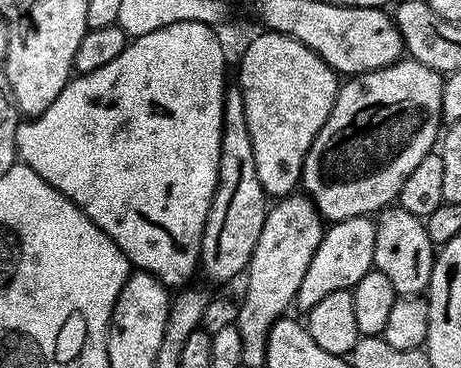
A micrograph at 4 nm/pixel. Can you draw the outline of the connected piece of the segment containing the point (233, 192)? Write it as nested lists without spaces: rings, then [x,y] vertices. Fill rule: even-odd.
[[[231,85],[228,86],[227,92],[223,94],[219,180],[201,237],[199,265],[202,274],[207,274],[215,283],[223,283],[226,279],[233,278],[234,275],[242,276],[247,270],[247,264],[253,257],[253,249],[257,249],[257,237],[261,237],[261,225],[265,225],[268,210],[269,196],[263,190],[261,177],[257,177],[257,161],[253,161],[253,141],[249,137],[249,125],[245,121],[245,97],[238,85]]]

